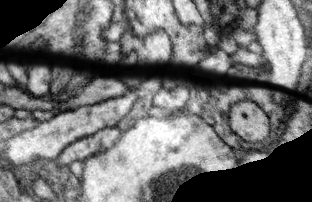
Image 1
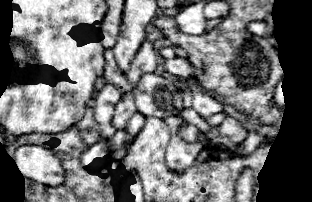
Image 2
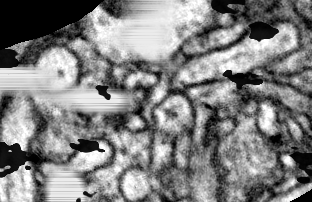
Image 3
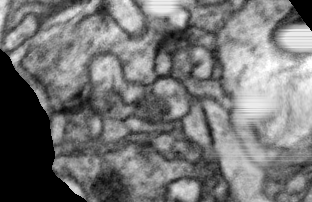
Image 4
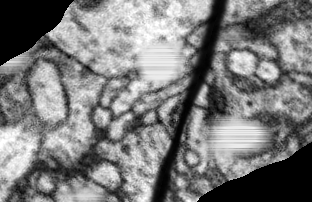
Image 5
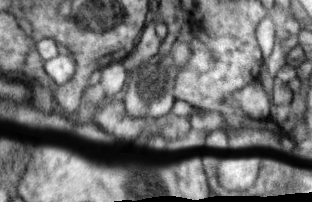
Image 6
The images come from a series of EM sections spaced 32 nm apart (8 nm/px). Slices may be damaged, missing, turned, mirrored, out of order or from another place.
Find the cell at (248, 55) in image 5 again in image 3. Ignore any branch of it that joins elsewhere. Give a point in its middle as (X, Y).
(267, 123)

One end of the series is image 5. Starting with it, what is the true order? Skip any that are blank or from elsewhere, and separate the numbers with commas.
5, 6, 2, 4, 1, 3

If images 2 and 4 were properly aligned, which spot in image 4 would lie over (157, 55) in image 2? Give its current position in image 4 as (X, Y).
(189, 138)

